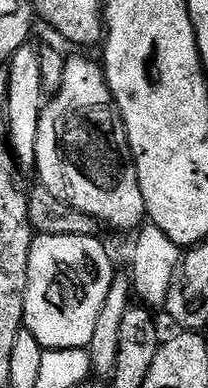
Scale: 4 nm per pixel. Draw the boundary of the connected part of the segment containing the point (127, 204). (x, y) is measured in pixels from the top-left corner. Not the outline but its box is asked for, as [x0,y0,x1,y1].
[35,58,146,233]

